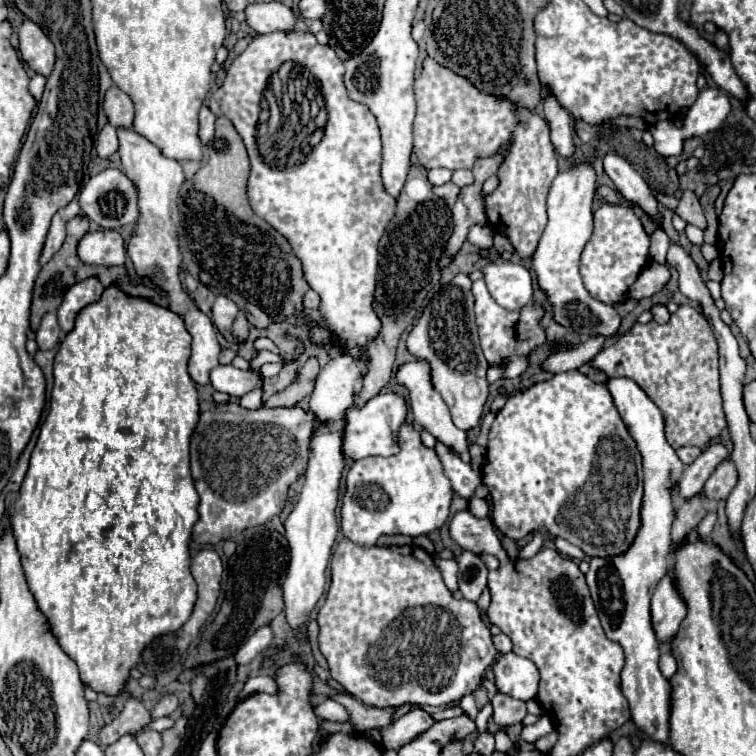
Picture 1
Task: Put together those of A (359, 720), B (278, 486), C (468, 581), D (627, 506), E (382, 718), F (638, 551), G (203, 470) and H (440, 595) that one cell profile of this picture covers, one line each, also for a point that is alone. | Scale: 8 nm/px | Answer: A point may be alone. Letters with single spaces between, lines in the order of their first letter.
A E
B G
C
D
F
H

